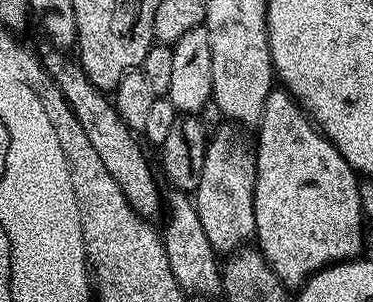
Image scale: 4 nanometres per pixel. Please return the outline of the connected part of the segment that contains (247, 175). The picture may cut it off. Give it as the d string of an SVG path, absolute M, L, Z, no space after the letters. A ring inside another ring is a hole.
M226 121L209 136L204 153L204 173L192 195L200 223L204 225L214 250L219 253L233 252L249 244L256 235L254 190L258 176L258 152L255 136L246 131L249 130L243 124Z

